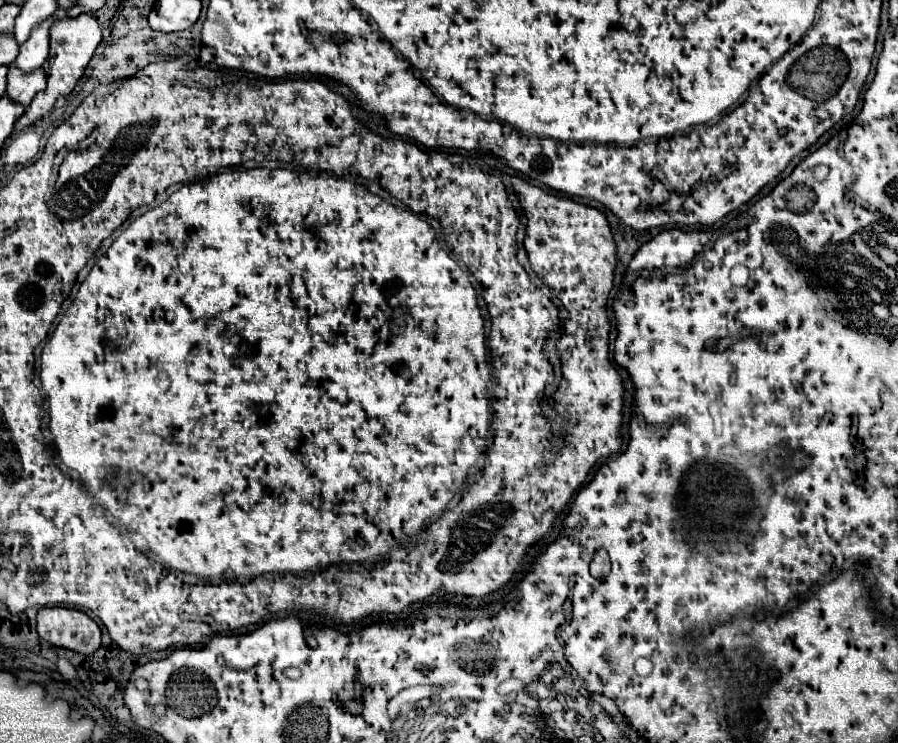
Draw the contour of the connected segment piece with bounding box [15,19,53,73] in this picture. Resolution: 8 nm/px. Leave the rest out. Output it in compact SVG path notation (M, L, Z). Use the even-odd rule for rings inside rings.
M51 19L45 21L43 25L39 25L31 37L27 39L27 43L21 45L19 55L15 59L15 67L23 73L33 73L35 69L39 69L43 65L43 61L49 55L49 27L51 27Z

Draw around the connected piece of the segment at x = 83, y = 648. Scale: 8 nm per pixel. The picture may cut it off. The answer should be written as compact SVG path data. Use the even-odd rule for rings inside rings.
M41 607L37 613L37 633L51 645L83 655L93 655L101 645L99 625L77 609Z

